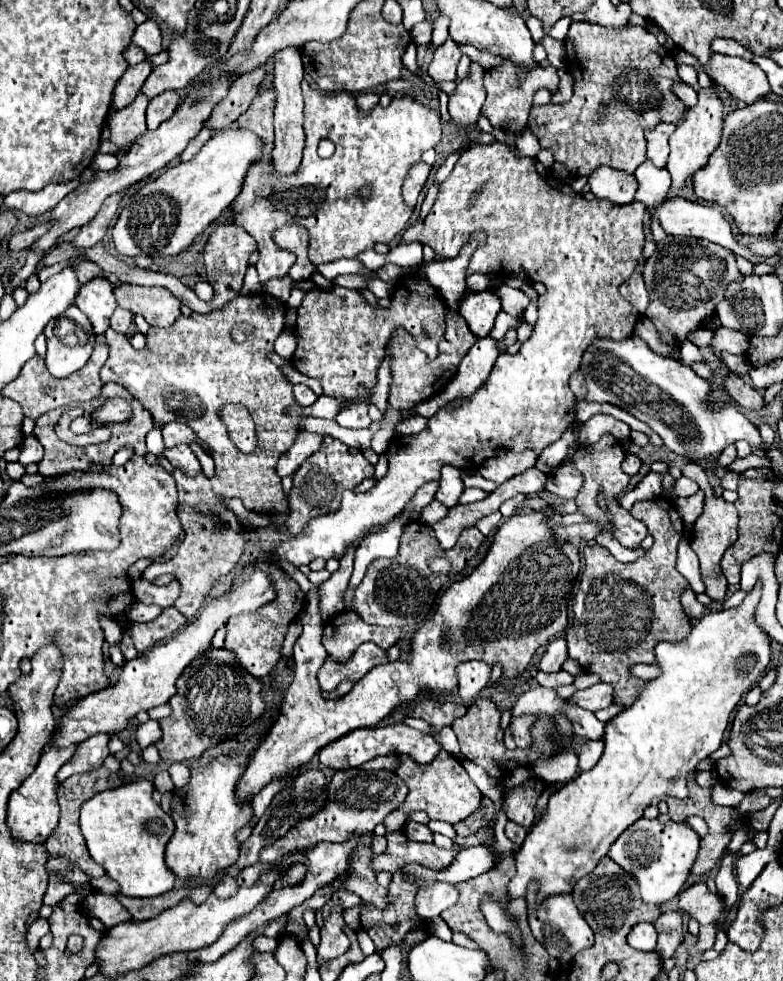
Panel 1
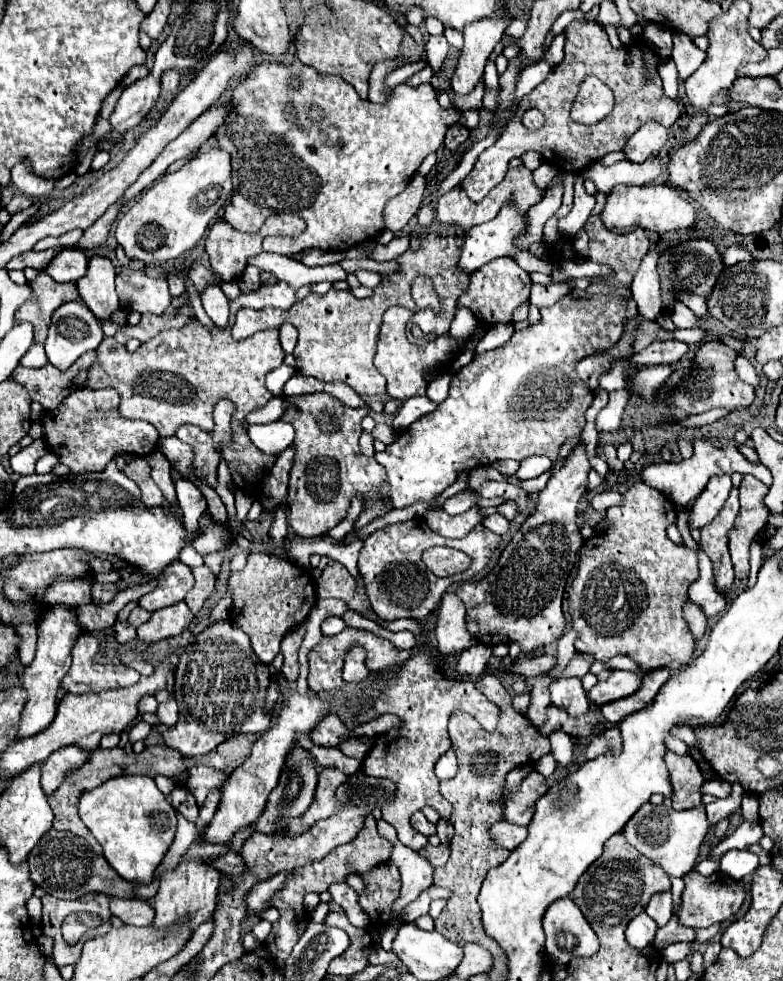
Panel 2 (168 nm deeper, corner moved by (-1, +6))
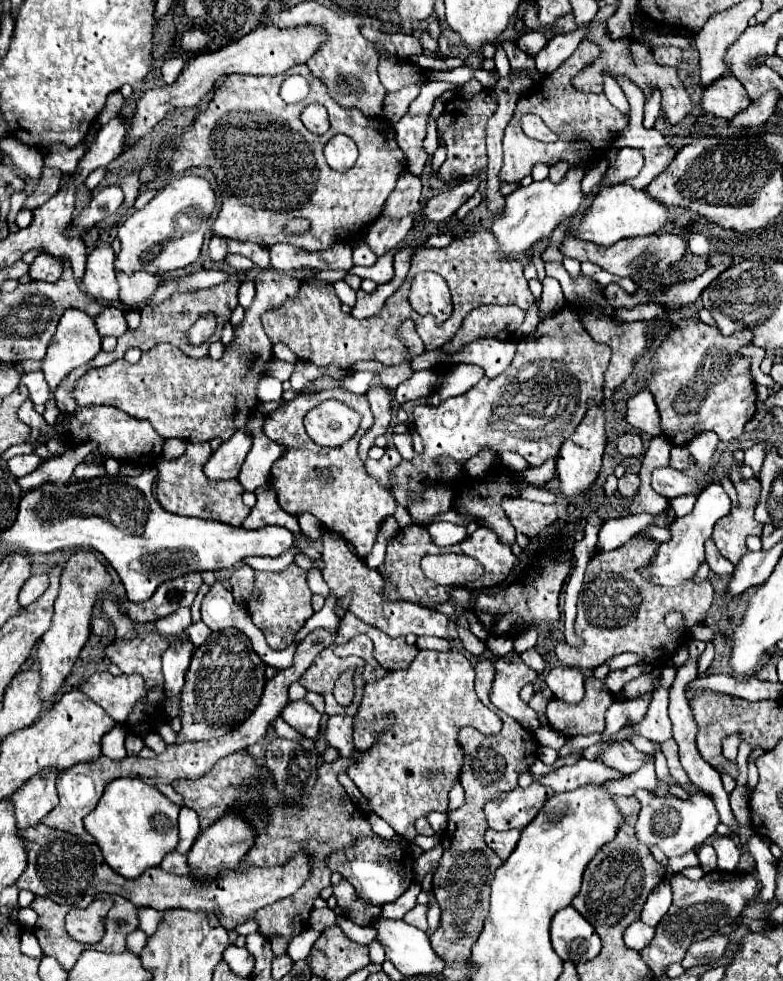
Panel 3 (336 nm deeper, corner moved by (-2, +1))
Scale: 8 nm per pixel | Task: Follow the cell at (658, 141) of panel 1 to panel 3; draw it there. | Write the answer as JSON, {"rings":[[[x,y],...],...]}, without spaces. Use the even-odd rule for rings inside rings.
{"rings":[[[623,147],[617,153],[615,165],[605,173],[605,183],[607,185],[617,185],[623,183],[625,179],[635,177],[643,167],[643,155],[639,155],[639,151],[635,151],[633,147]]]}

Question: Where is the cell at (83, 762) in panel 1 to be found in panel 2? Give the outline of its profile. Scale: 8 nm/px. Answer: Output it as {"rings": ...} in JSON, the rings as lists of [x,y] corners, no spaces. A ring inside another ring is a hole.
{"rings":[[[68,746],[68,748],[62,748],[62,750],[50,754],[42,762],[42,778],[40,778],[40,784],[46,792],[46,796],[54,794],[58,790],[58,786],[62,784],[62,778],[66,778],[66,772],[82,766],[86,756],[88,756],[86,752],[76,750],[74,746]]]}

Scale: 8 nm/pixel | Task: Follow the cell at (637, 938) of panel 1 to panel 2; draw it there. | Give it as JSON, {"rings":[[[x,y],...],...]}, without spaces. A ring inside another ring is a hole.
{"rings":[[[640,912],[636,918],[630,920],[626,928],[626,940],[634,948],[646,948],[654,942],[656,930],[658,930],[656,922],[646,912]]]}

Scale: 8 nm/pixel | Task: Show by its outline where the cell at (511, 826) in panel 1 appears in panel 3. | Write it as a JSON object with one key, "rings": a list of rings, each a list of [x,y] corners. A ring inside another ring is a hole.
{"rings":[[[487,829],[487,833],[485,833],[485,843],[487,843],[503,861],[513,853],[517,841],[519,841],[519,831],[515,831],[515,829],[505,831],[505,833],[503,833],[503,831],[495,831],[495,829]]]}

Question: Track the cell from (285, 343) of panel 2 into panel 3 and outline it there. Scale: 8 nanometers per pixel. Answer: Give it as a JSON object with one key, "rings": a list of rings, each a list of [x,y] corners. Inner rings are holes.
{"rings":[[[275,345],[273,347],[273,355],[275,359],[281,359],[281,361],[289,361],[289,363],[297,363],[297,357],[291,353],[291,349],[287,345]]]}

